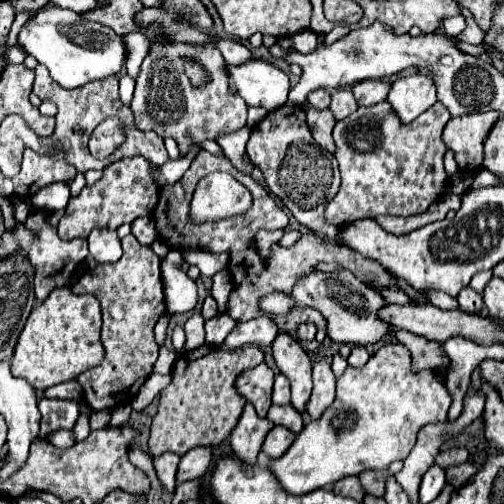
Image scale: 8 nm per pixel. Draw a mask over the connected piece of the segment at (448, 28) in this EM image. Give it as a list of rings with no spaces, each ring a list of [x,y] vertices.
[[[462,15],[450,17],[450,19],[446,19],[446,23],[444,23],[444,31],[446,31],[448,35],[452,35],[452,37],[458,37],[464,29],[466,29],[466,19],[464,19]]]

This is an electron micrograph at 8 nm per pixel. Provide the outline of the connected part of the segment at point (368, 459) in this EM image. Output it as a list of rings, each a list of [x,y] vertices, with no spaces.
[[[386,343],[370,357],[364,367],[348,367],[344,371],[336,385],[334,405],[328,407],[326,415],[322,415],[318,423],[310,421],[282,457],[270,461],[270,471],[290,495],[306,495],[310,491],[330,487],[342,477],[358,475],[364,469],[388,469],[392,461],[406,459],[416,443],[418,431],[424,425],[446,421],[450,403],[452,397],[446,385],[436,379],[434,371],[428,369],[414,373],[410,367],[410,351],[402,343]]]

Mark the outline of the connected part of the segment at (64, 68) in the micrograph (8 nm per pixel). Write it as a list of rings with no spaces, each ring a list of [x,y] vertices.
[[[54,7],[50,11],[38,11],[18,35],[18,45],[22,45],[38,63],[46,65],[52,79],[64,89],[76,89],[90,81],[118,75],[124,65],[128,51],[124,47],[122,35],[114,33],[110,27],[94,21],[94,25],[84,25],[82,17],[70,9]]]

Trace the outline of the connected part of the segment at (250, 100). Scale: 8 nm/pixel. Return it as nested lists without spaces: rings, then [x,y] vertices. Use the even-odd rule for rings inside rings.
[[[250,59],[244,65],[224,65],[232,95],[240,95],[248,105],[274,111],[284,105],[290,91],[288,75],[272,61]]]

